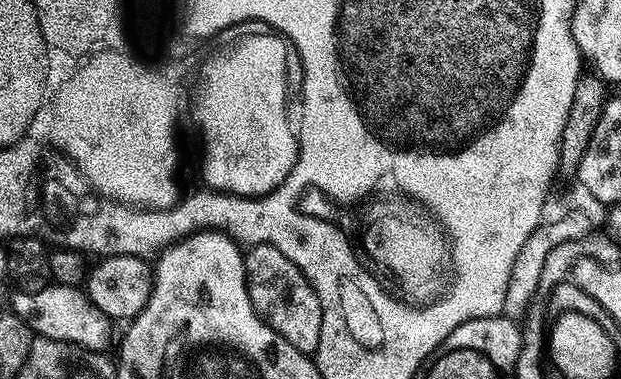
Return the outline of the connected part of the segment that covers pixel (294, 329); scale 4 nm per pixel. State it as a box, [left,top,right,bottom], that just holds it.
[245,245,322,355]

